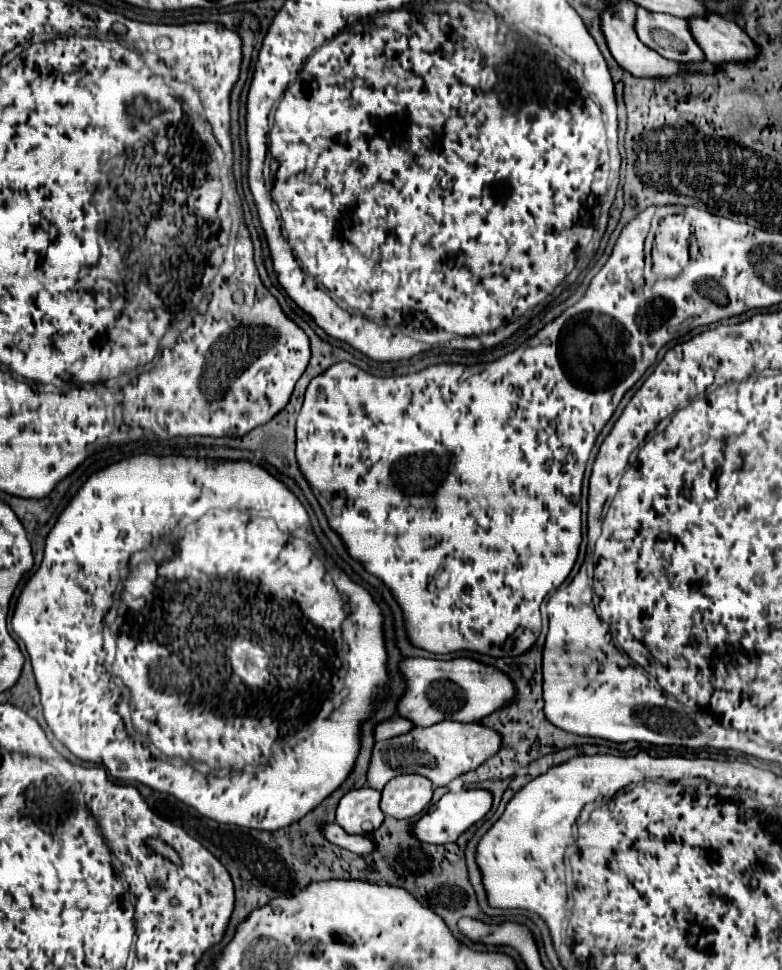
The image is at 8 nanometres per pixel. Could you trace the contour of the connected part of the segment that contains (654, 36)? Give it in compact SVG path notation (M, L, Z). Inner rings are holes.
M637 8L635 16L637 38L673 62L703 62L703 52L695 44L687 20L671 14L655 14L645 8Z

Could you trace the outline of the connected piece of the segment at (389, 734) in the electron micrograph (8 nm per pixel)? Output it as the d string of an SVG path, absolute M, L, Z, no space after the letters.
M391 716L383 722L379 722L373 730L373 738L375 740L387 740L387 738L393 738L393 736L399 736L407 730L411 730L413 724L409 720L403 720L401 716Z

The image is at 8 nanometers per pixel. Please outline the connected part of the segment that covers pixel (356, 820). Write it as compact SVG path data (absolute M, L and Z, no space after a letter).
M367 786L347 792L337 806L337 824L349 834L363 834L361 824L367 820L373 824L373 828L379 828L383 822L379 798L381 792Z

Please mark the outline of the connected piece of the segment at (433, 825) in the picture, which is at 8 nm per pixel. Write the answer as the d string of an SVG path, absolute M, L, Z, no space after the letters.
M461 790L461 792L447 792L435 806L429 808L427 814L423 814L419 820L411 826L411 836L419 842L427 844L447 844L455 842L459 834L463 834L471 824L481 820L489 808L491 808L491 792L487 790Z

